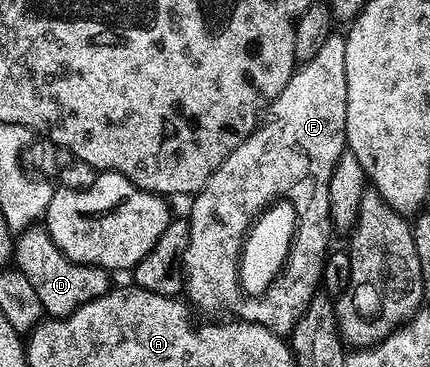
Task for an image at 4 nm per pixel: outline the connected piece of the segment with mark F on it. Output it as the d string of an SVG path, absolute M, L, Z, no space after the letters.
M344 35L329 36L327 42L319 46L319 54L294 71L289 85L269 105L267 116L192 197L193 205L187 213L189 241L181 263L185 270L183 292L186 297L189 295L188 303L194 309L233 312L229 314L264 324L275 333L289 334L301 317L298 312L291 312L293 300L289 300L285 292L277 292L277 300L262 301L261 294L247 290L243 262L247 244L261 220L281 204L295 204L289 196L289 182L307 174L333 172L340 156L347 151Z

